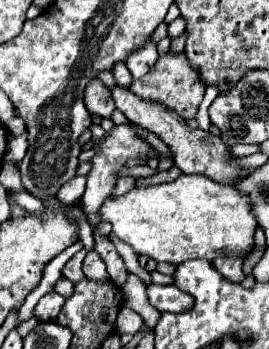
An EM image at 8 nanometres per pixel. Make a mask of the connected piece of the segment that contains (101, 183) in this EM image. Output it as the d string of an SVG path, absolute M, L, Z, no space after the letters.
M124 123L124 125L114 125L112 131L106 133L106 137L102 137L92 149L96 151L96 155L90 159L90 173L86 175L88 183L86 183L86 193L82 195L82 205L84 205L84 213L90 221L90 225L96 225L100 223L100 217L98 217L98 209L100 205L104 203L104 199L112 193L116 181L118 181L118 173L122 169L128 167L128 161L130 159L140 159L140 161L148 161L150 155L154 153L154 147L142 139L138 133L136 133L136 125L134 123Z

